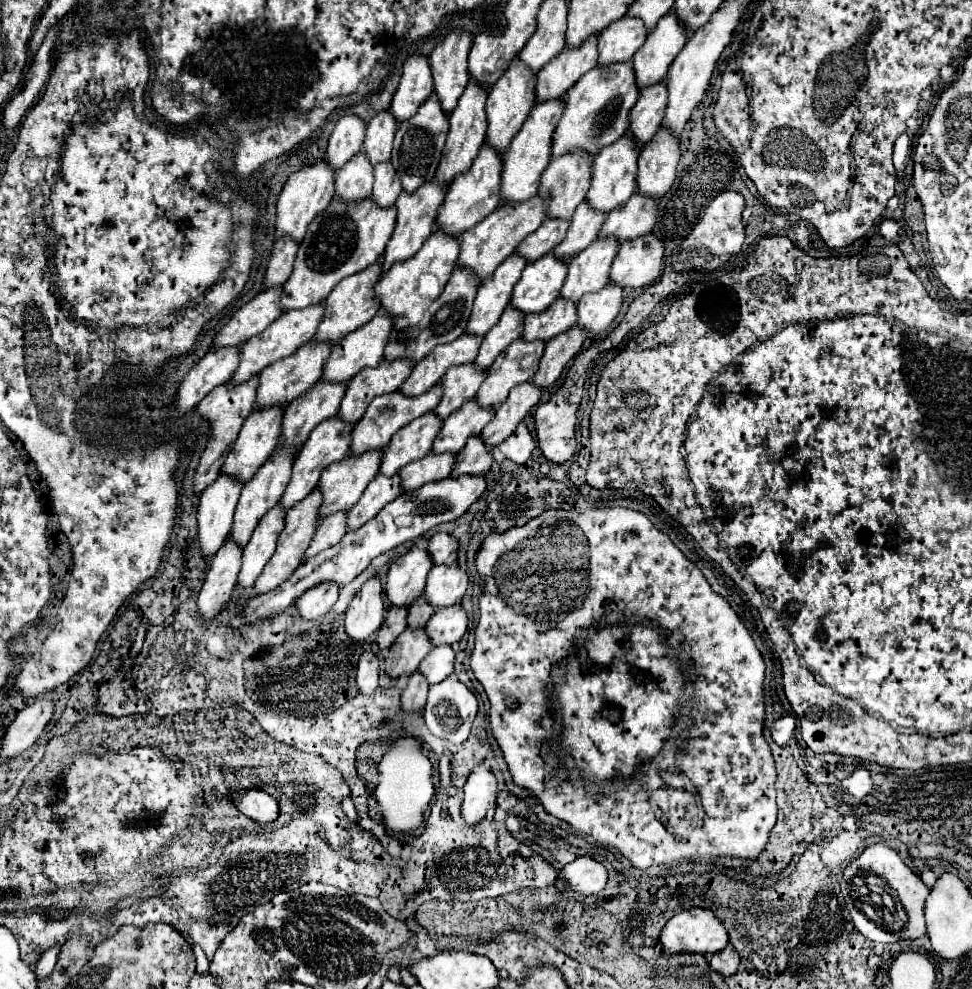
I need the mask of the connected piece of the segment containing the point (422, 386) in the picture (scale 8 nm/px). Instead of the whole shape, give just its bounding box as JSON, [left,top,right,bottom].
[399,335,481,397]

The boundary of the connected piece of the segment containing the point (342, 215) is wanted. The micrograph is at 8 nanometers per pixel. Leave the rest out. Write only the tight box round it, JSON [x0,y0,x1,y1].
[281,199,397,311]

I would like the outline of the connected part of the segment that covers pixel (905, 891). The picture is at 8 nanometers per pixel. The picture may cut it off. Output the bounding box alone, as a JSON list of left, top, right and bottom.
[841,843,929,943]

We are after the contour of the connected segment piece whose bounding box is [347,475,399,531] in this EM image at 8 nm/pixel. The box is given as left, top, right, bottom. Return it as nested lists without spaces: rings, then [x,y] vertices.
[[[395,475],[395,479],[373,479],[365,493],[361,495],[359,503],[347,513],[347,531],[353,531],[361,525],[365,525],[369,519],[373,519],[373,515],[377,515],[377,511],[381,511],[381,507],[385,507],[389,501],[397,499],[399,495],[399,479]]]

